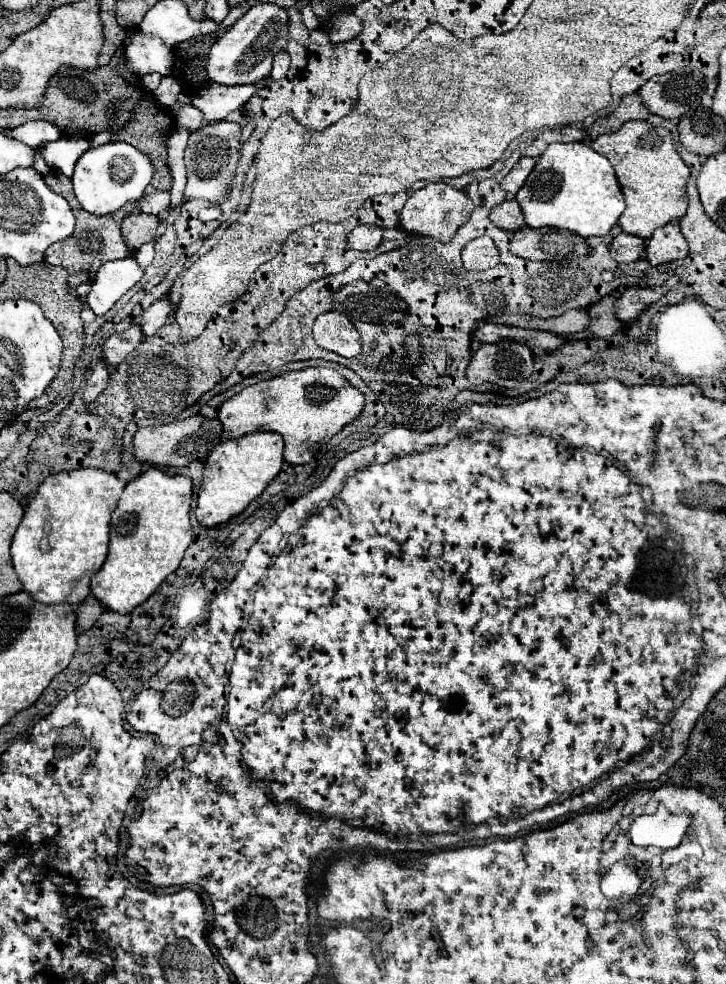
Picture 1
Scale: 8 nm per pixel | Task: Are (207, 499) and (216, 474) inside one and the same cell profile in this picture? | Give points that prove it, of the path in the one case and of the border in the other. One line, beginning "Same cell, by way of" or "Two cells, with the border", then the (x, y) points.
Same cell, by way of (217, 490)

